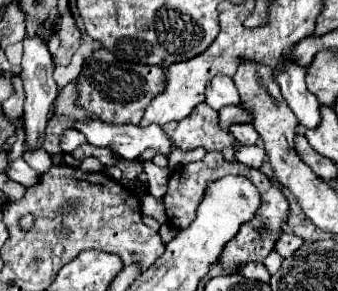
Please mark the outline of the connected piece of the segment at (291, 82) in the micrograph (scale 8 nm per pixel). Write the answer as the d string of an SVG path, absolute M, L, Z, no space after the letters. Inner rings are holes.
M287 63L277 73L277 83L281 87L281 93L291 107L291 111L297 115L299 129L317 129L321 123L321 105L313 93L305 87L305 67Z

